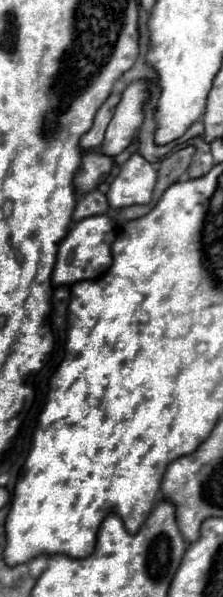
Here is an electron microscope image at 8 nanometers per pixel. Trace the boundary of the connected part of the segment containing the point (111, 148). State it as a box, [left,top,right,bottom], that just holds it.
[99,81,147,157]

